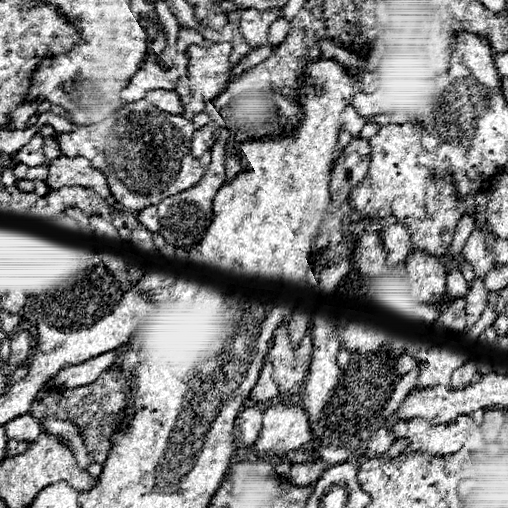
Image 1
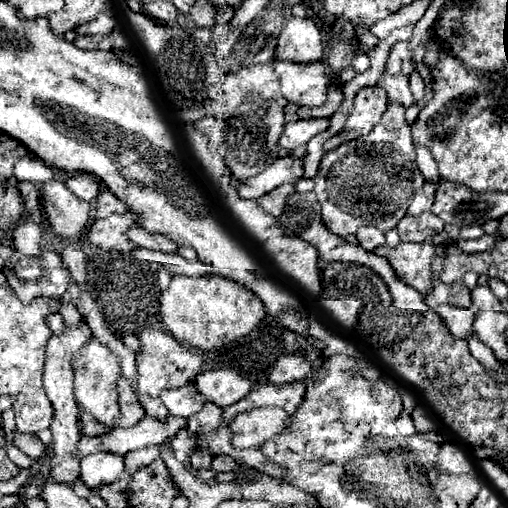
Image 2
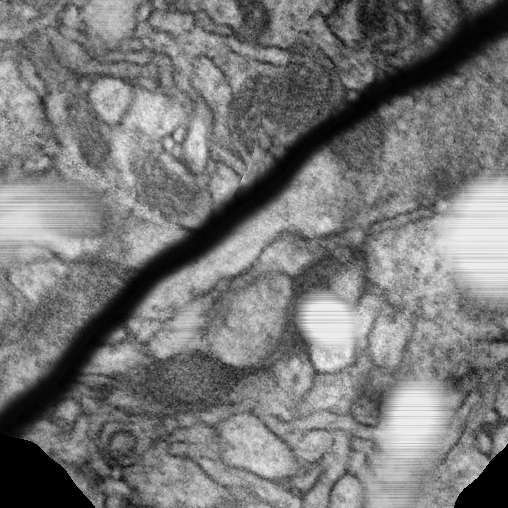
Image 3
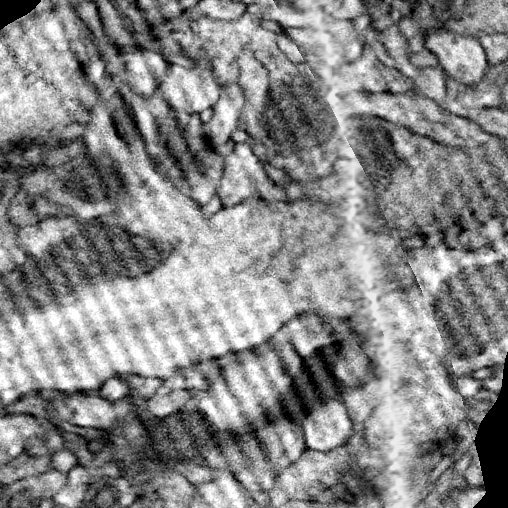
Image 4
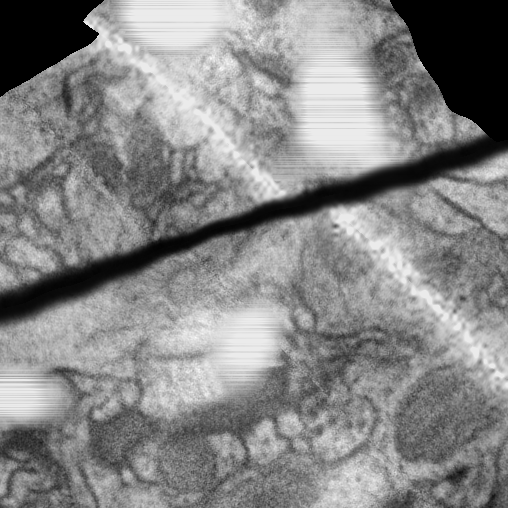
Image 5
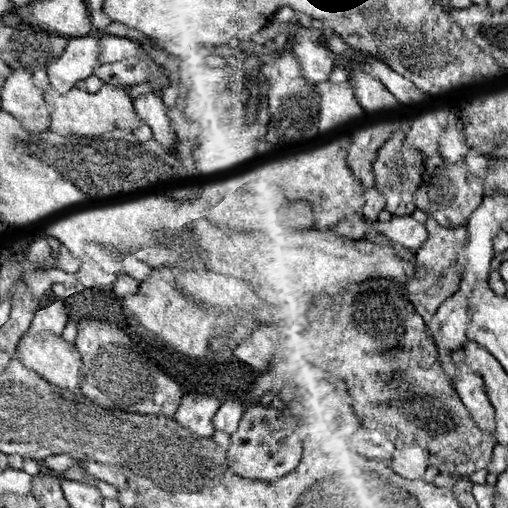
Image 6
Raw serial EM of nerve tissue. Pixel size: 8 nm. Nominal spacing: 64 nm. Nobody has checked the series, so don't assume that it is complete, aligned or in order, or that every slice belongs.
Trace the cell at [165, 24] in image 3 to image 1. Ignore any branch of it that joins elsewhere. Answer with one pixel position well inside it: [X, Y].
[33, 153]

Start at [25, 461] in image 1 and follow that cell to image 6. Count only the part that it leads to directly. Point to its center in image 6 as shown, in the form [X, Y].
[73, 114]

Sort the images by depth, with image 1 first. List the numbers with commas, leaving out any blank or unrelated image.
1, 2, 3, 4, 5, 6

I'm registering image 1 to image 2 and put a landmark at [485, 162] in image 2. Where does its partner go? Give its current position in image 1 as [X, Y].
[112, 43]

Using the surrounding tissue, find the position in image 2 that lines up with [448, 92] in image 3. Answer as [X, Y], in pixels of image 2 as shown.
[469, 385]

